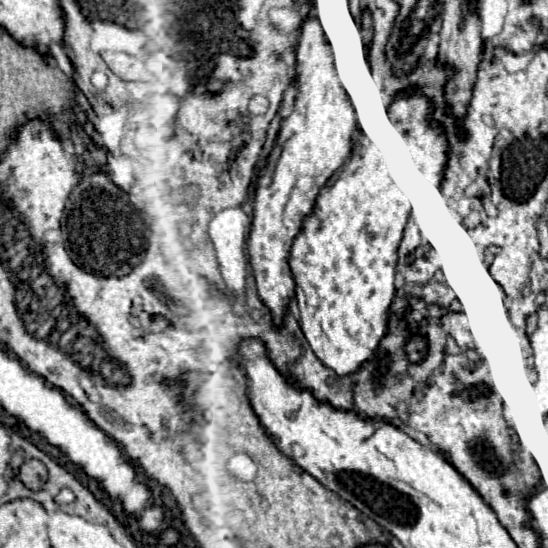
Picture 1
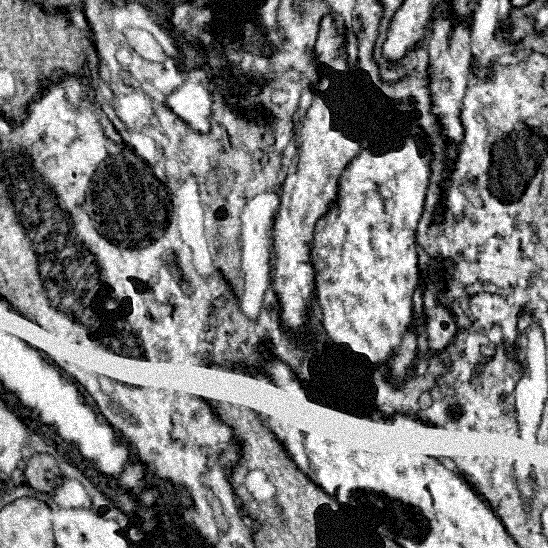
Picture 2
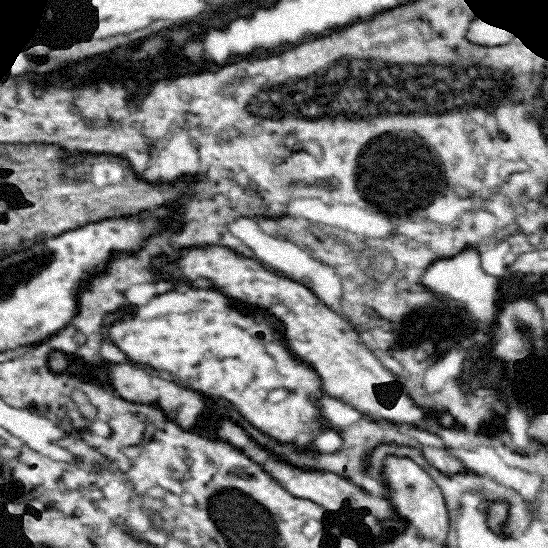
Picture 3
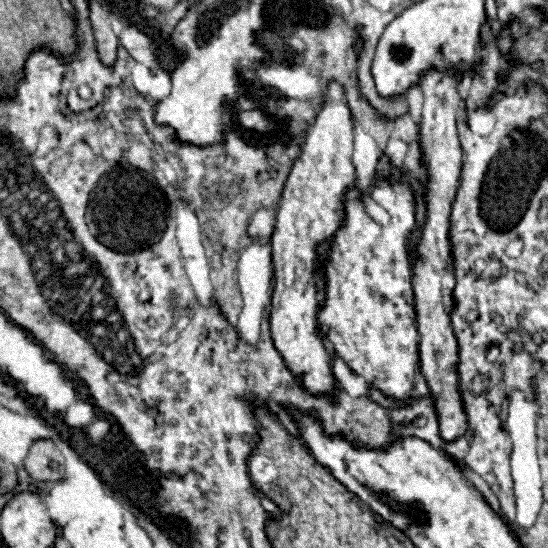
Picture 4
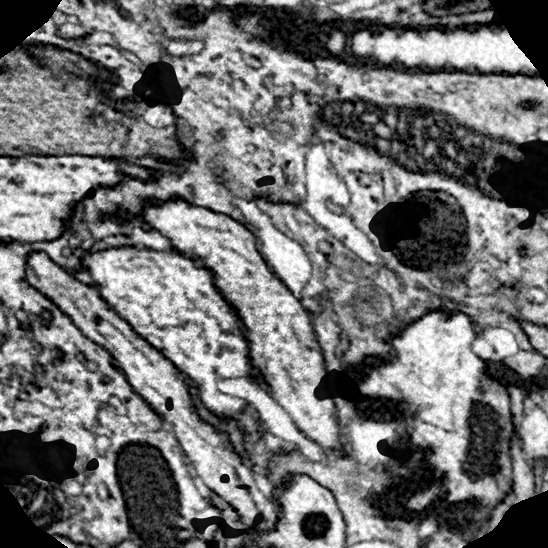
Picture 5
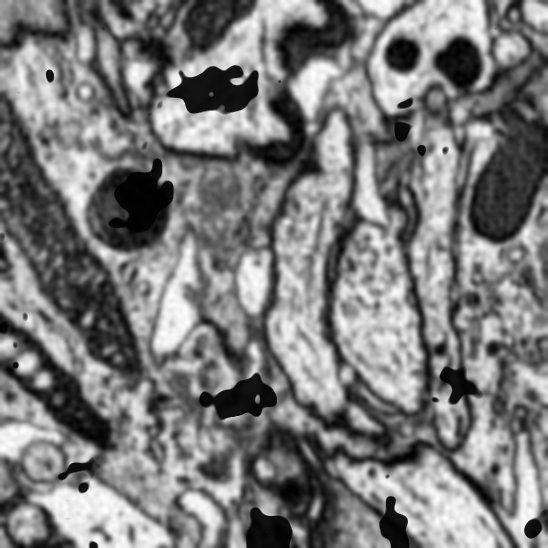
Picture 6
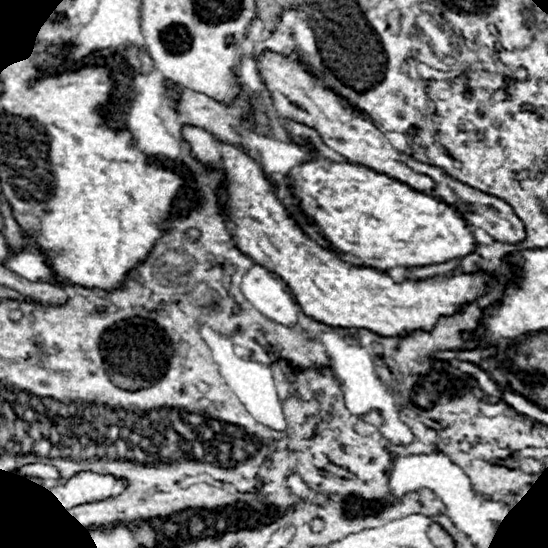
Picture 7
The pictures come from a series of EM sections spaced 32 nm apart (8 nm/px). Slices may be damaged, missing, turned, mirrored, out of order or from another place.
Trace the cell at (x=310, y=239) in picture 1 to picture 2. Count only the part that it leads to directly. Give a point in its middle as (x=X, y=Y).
(x=365, y=248)

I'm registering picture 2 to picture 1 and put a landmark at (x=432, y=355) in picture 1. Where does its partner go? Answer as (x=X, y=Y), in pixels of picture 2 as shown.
(x=454, y=337)

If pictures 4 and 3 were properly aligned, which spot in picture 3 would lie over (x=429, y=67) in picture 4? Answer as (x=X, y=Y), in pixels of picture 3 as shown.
(x=385, y=507)

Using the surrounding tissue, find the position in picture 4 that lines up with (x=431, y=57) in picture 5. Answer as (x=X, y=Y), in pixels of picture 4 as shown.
(x=15, y=342)

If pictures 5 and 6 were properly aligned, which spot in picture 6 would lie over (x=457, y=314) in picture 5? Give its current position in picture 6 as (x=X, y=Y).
(x=158, y=127)

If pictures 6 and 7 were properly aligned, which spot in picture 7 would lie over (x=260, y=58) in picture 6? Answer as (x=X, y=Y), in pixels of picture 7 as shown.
(x=93, y=155)

